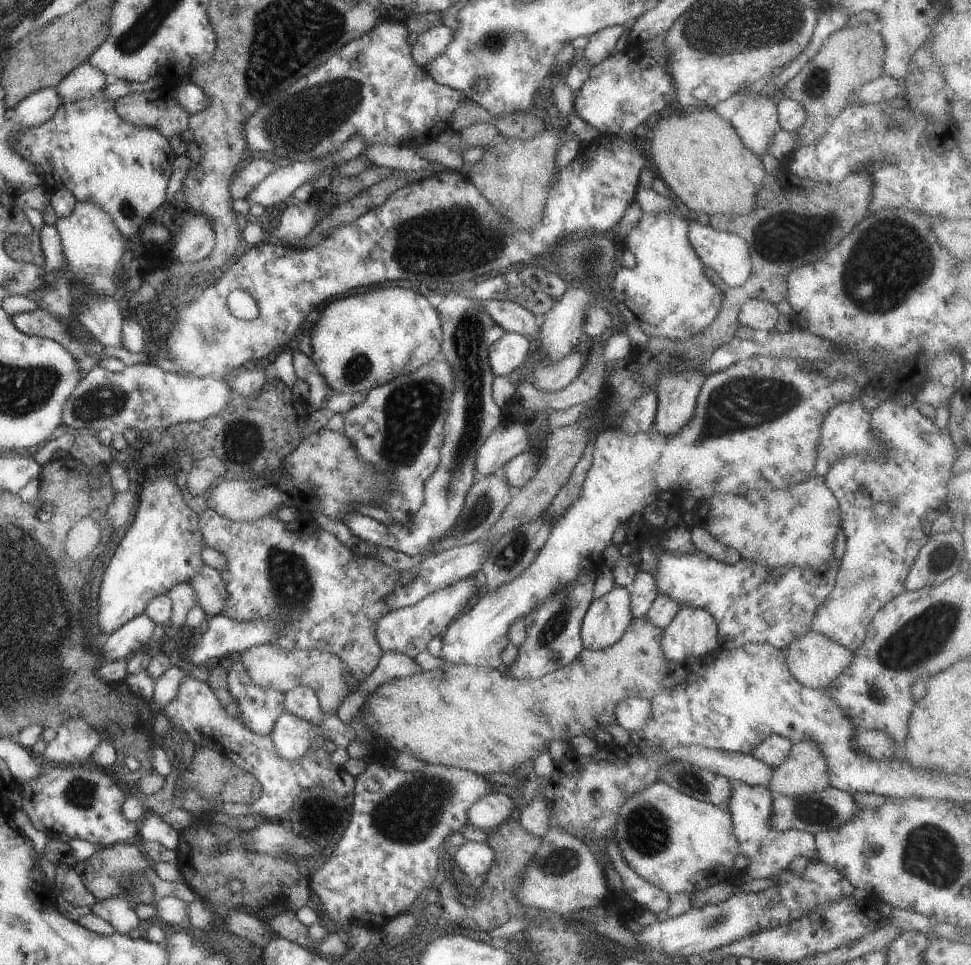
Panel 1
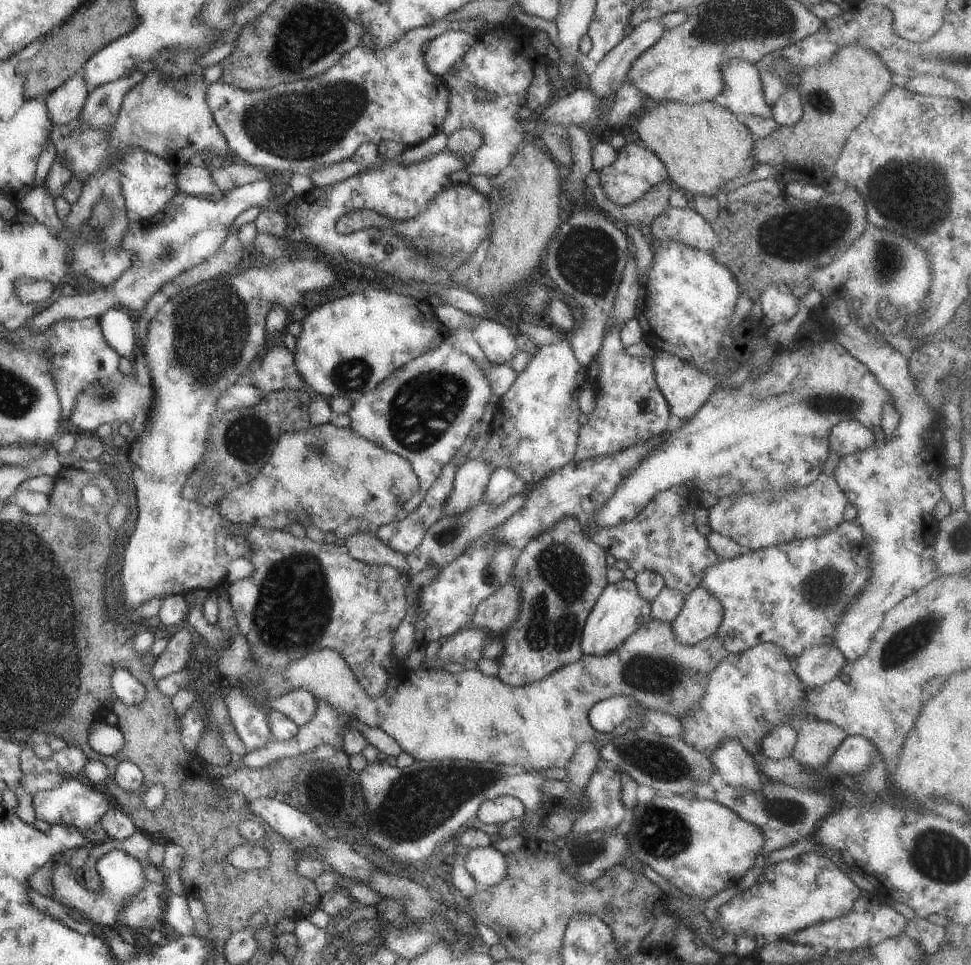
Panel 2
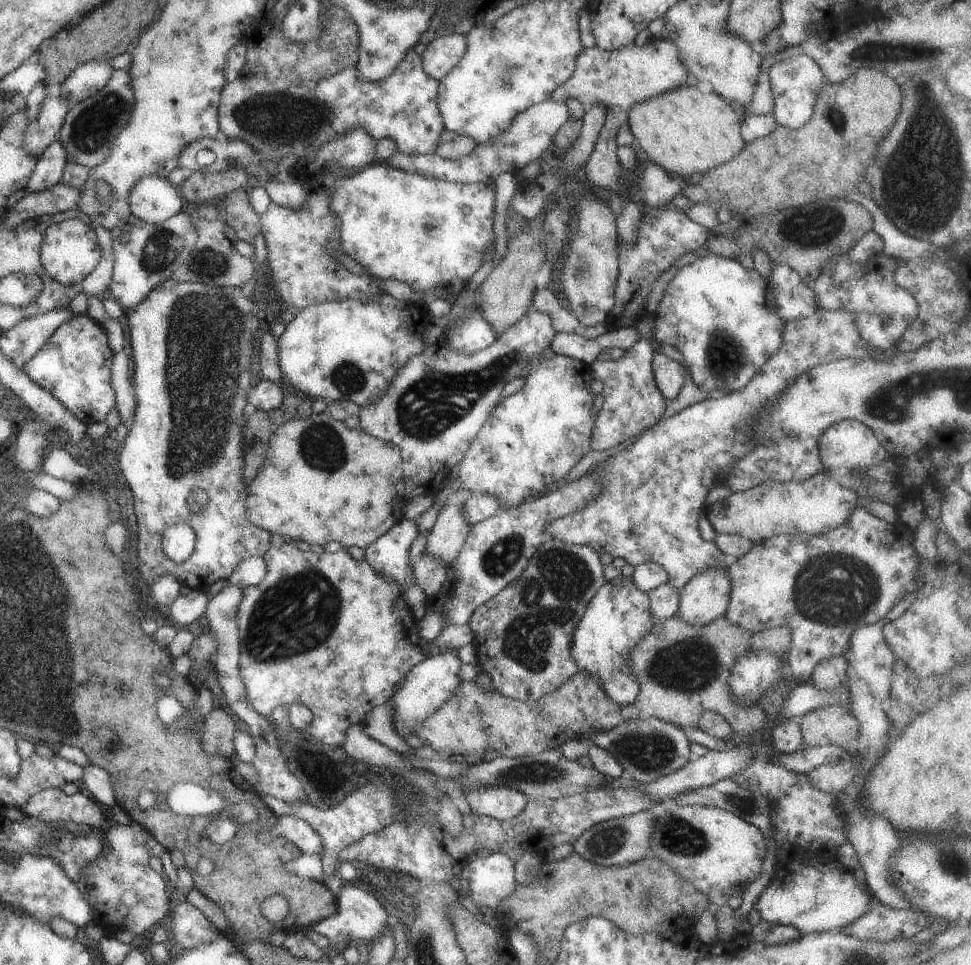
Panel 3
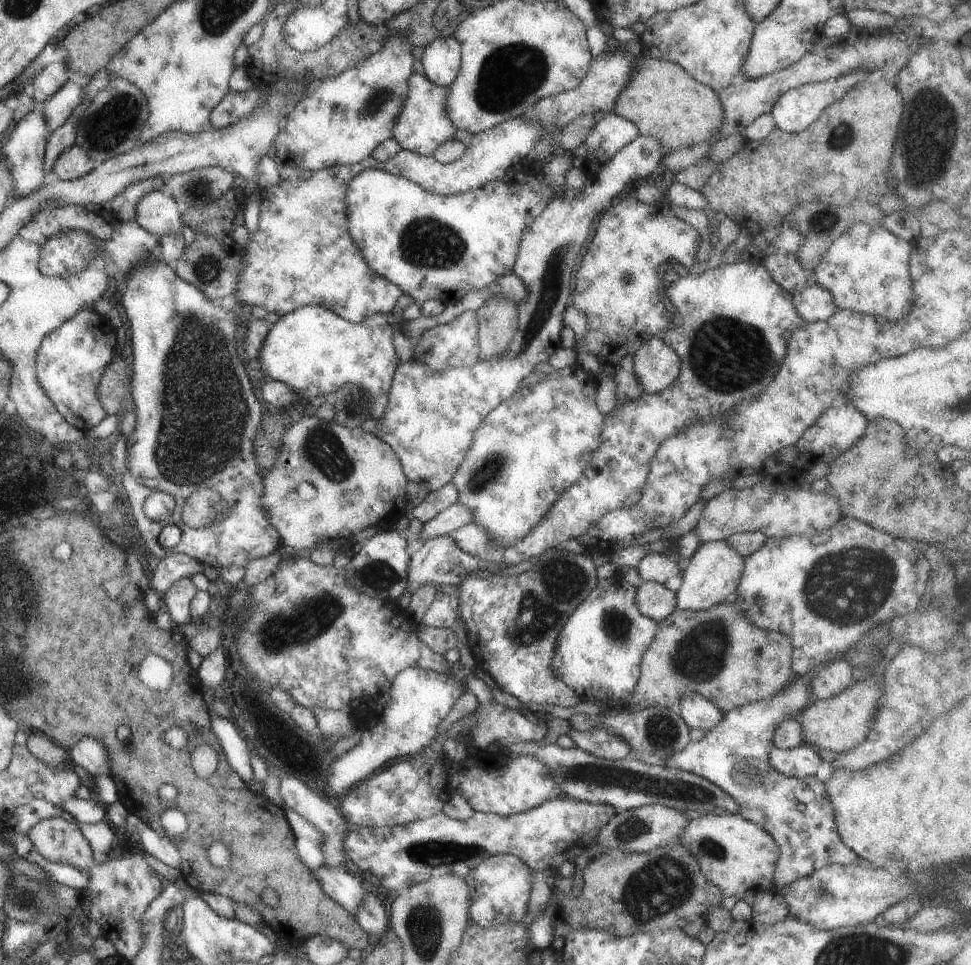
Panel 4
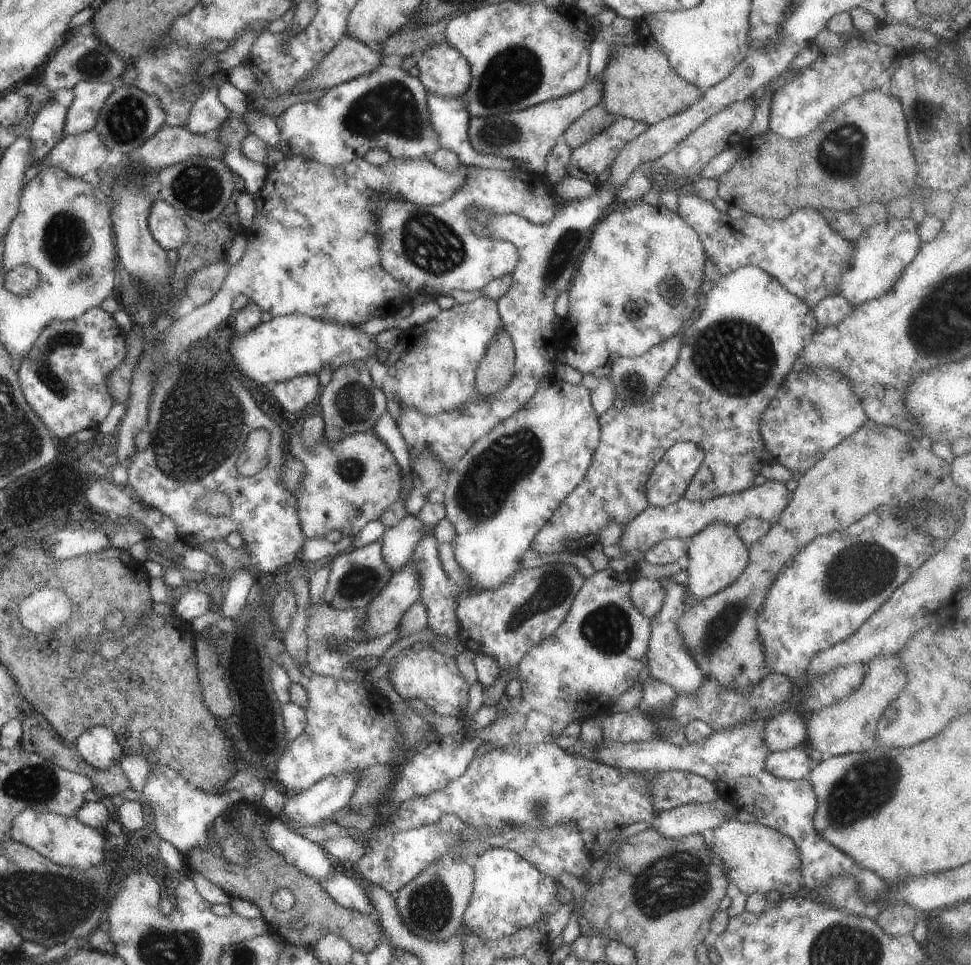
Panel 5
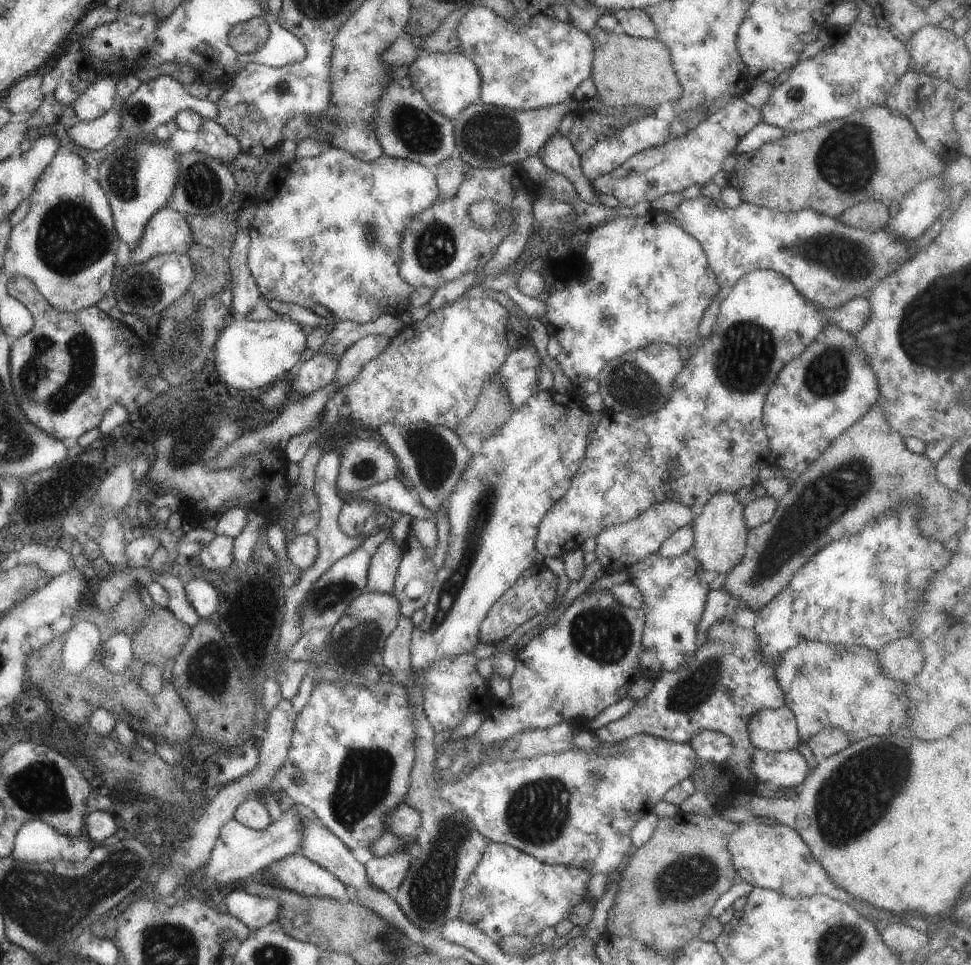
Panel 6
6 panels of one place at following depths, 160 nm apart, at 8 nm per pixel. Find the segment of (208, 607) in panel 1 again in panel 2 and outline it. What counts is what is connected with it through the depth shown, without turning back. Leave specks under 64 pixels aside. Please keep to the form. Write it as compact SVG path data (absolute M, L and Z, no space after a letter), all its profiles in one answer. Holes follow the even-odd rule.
M227 584L217 586L213 591L216 592L218 596L218 615L216 618L216 623L214 624L217 628L221 630L225 629L226 626L229 626L228 632L228 641L227 644L218 650L218 653L211 654L211 660L214 660L216 670L219 670L221 676L235 676L239 678L241 675L247 675L251 677L257 684L258 687L266 695L276 695L281 691L287 692L291 689L305 689L312 693L315 698L323 699L327 702L328 705L335 707L340 713L345 713L350 716L350 718L355 718L355 720L360 720L363 724L367 726L375 726L379 730L383 730L385 734L388 734L397 742L400 746L402 752L407 752L410 754L413 759L418 761L467 761L472 763L485 762L489 761L495 764L506 764L506 765L519 765L525 767L526 769L546 769L546 768L563 768L569 757L572 755L572 752L577 748L578 744L586 742L599 742L599 744L604 745L609 739L615 738L616 736L622 735L627 729L634 729L635 727L642 726L642 716L633 715L632 717L625 717L617 726L609 729L607 733L600 733L598 730L593 729L588 724L588 710L601 699L606 699L609 697L614 697L615 695L621 695L622 697L631 697L642 709L651 709L652 711L659 711L669 716L674 716L676 719L679 718L688 711L696 708L696 702L706 694L706 684L707 684L707 675L711 672L712 668L715 668L715 665L725 656L728 652L723 648L719 638L714 634L704 638L698 643L692 644L691 646L682 645L680 642L675 640L672 628L670 623L659 622L655 619L649 619L646 623L641 625L633 634L630 634L615 650L612 650L610 653L597 656L597 655L581 655L578 661L572 662L571 664L565 665L560 669L557 669L555 672L548 674L546 677L543 677L541 680L533 681L532 683L523 685L522 687L510 687L509 685L503 684L496 676L484 676L481 674L477 668L474 669L463 669L459 673L451 673L445 669L439 668L427 668L419 667L416 670L406 669L403 665L399 666L393 677L387 681L386 689L376 695L375 697L369 698L364 692L363 689L356 683L356 678L353 676L349 667L344 663L343 658L340 657L340 654L337 654L334 650L331 649L319 649L308 652L305 656L294 660L292 663L289 663L285 669L274 675L265 673L264 671L259 671L256 668L256 662L252 660L248 650L250 646L247 646L247 641L245 637L233 626L234 618L233 611L228 599L226 592Z

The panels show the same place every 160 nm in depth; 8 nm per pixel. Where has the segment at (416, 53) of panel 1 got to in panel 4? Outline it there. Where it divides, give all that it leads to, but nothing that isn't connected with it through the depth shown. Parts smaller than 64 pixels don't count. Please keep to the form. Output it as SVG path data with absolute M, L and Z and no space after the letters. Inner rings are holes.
M453 36L435 38L423 50L421 74L436 86L449 86L459 71L460 54L461 46Z

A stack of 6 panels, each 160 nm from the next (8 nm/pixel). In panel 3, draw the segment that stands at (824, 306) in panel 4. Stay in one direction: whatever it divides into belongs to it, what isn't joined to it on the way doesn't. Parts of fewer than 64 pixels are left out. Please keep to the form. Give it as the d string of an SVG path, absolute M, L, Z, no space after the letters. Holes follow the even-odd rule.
M777 265L770 272L768 279L771 290L774 292L774 311L783 318L784 321L805 318L819 309L811 285L806 285L801 280L801 277L787 265Z

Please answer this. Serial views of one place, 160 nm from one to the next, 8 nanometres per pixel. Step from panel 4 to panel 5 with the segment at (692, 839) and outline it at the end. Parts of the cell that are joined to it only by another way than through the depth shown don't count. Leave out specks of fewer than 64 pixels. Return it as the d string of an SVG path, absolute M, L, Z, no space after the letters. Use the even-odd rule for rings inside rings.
M723 820L702 834L707 854L718 856L727 868L728 884L731 884L746 896L752 893L764 894L776 890L785 896L807 894L801 884L799 872L799 856L795 844L787 836L783 836L771 828L757 823L739 822L739 820Z

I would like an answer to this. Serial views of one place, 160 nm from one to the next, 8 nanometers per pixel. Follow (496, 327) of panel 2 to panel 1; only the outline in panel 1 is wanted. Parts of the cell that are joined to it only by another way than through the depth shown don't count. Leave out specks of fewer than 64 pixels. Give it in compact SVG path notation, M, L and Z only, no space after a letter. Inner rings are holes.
M503 333L487 347L489 370L494 376L508 375L521 366L529 350L529 338L517 333Z

